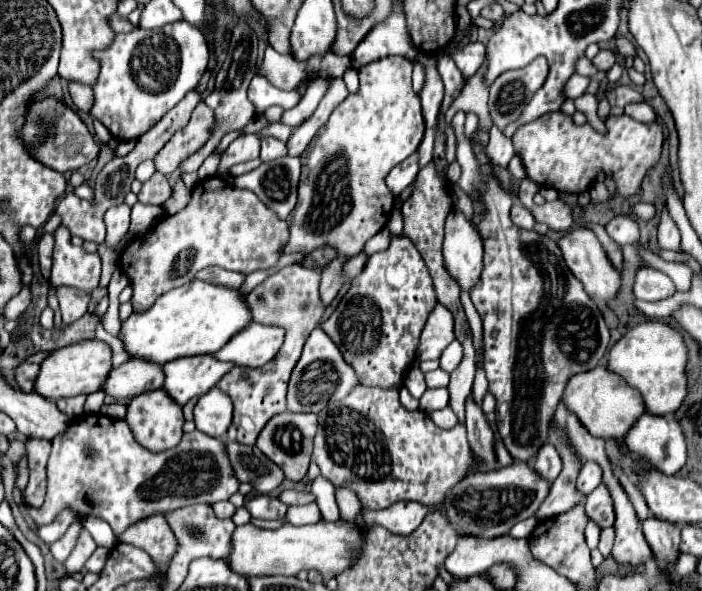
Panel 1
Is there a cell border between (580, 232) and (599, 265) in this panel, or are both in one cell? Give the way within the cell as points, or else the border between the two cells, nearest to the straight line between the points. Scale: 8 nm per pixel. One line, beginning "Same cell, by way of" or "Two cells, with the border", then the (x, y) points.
Same cell, by way of (592, 249)

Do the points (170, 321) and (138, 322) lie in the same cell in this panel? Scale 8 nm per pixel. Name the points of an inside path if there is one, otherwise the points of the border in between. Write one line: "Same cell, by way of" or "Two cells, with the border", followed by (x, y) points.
Same cell, by way of (163, 333)

